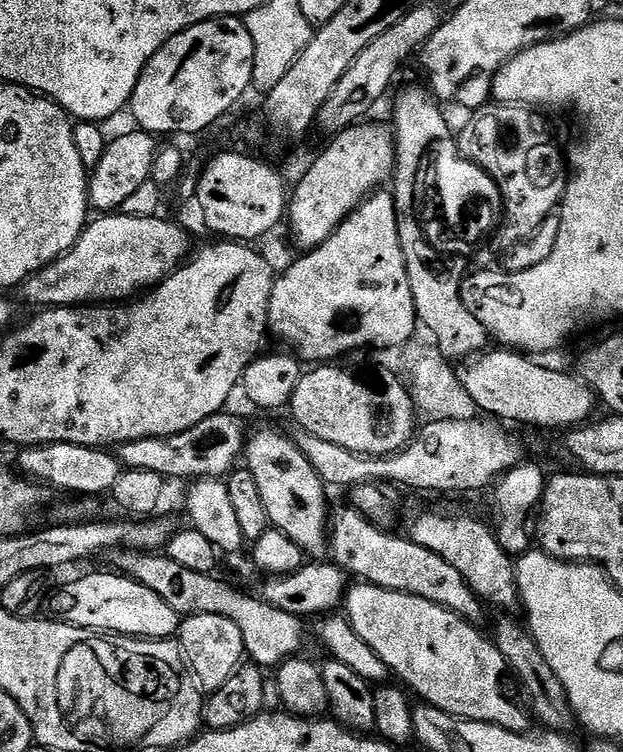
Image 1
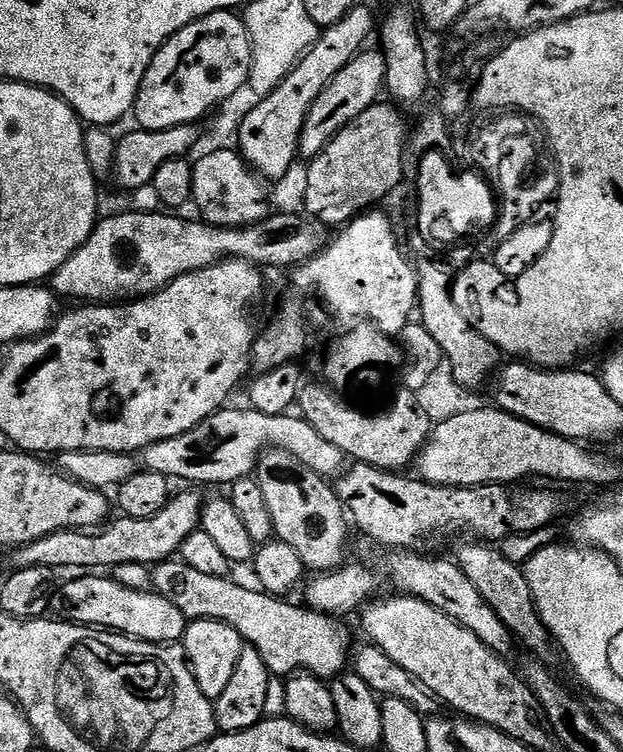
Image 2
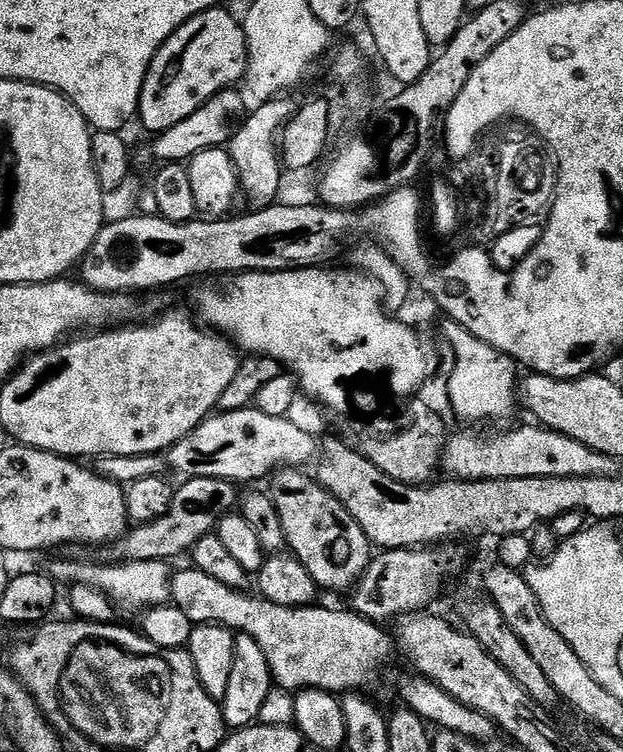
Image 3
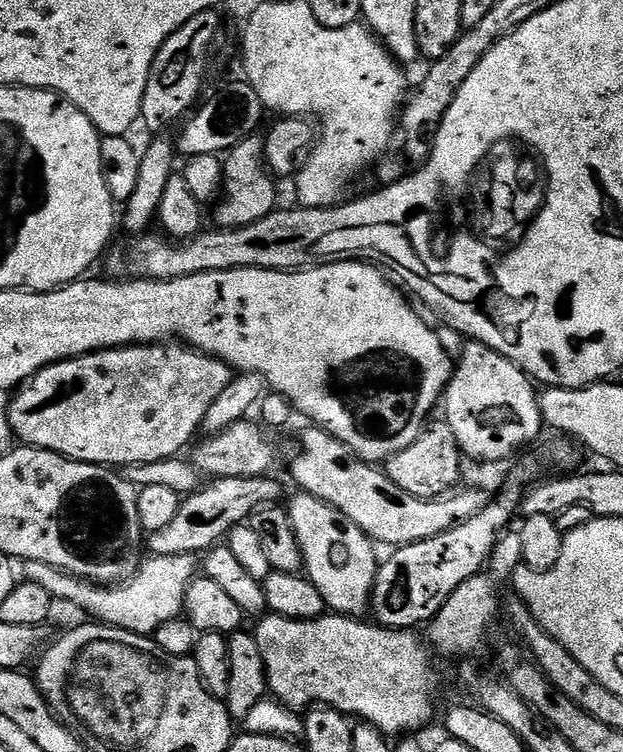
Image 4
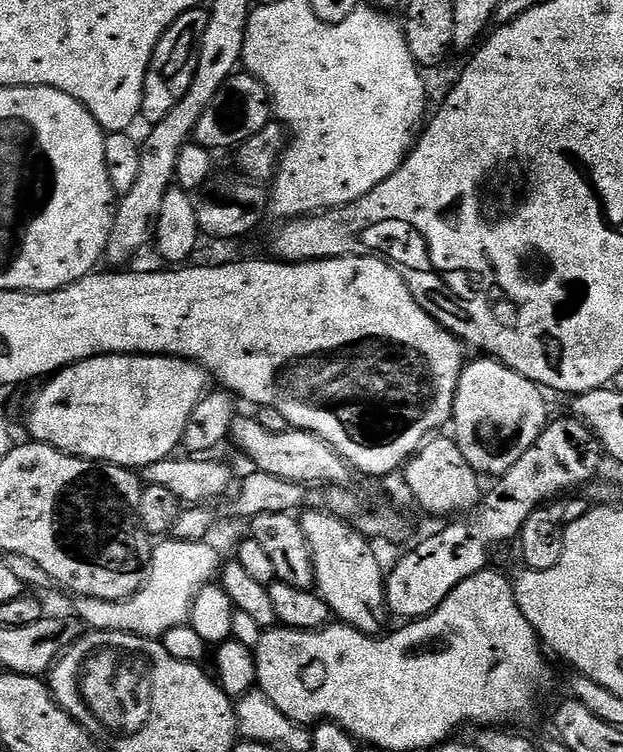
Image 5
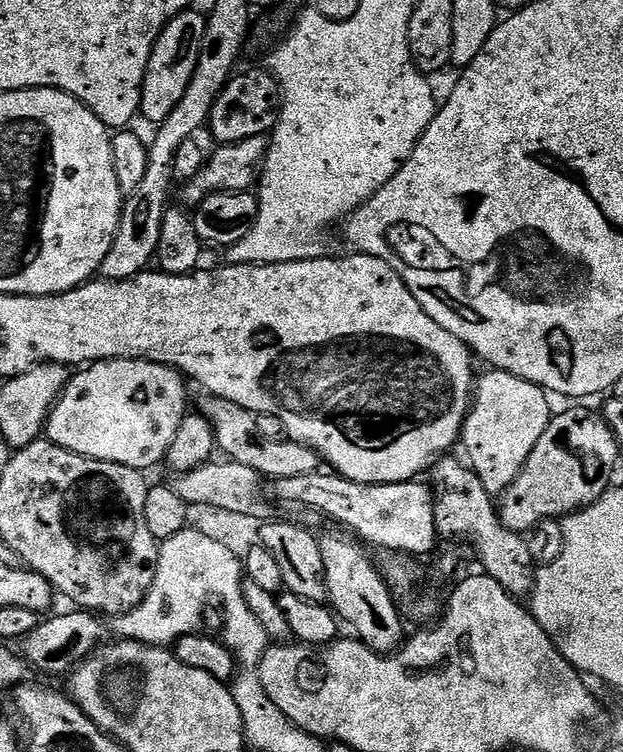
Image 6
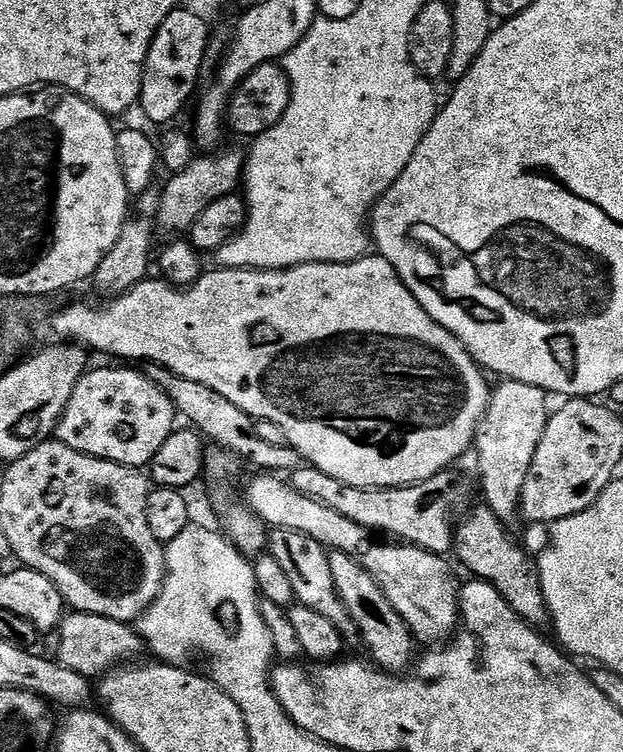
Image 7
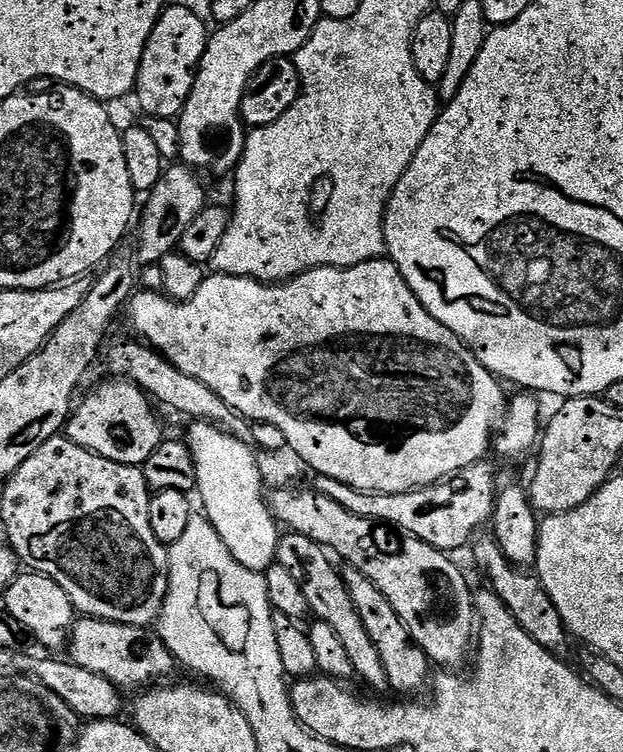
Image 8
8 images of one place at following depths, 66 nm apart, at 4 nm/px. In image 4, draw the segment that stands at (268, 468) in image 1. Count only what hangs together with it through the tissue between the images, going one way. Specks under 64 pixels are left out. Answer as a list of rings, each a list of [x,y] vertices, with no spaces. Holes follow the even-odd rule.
[[[303,490],[295,494],[297,496],[287,497],[286,511],[302,550],[303,571],[308,580],[318,586],[318,594],[322,594],[325,605],[333,613],[353,618],[363,617],[363,612],[367,613],[372,603],[378,567],[377,545],[334,506]]]

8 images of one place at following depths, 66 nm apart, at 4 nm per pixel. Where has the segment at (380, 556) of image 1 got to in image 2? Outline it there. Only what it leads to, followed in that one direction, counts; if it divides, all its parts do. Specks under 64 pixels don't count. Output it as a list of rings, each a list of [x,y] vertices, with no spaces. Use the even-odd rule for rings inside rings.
[[[396,550],[388,560],[388,576],[392,579],[395,590],[400,594],[428,603],[436,607],[442,614],[454,618],[458,626],[470,630],[478,642],[482,642],[494,653],[508,654],[514,645],[512,631],[498,618],[498,614],[490,608],[490,603],[482,598],[474,584],[470,582],[463,570],[451,559],[435,560],[432,556],[419,556],[416,550]]]

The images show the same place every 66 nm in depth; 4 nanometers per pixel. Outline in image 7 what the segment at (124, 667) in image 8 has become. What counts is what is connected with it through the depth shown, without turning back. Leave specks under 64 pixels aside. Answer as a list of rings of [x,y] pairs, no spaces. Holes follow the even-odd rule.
[[[73,611],[65,615],[56,638],[56,663],[89,678],[103,677],[111,669],[139,661],[146,652],[144,639],[131,623],[89,612]]]

